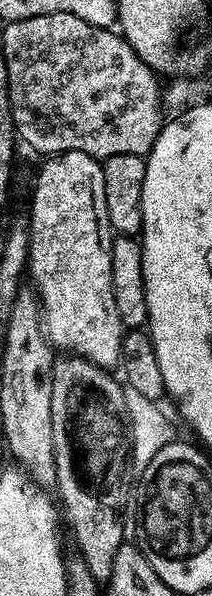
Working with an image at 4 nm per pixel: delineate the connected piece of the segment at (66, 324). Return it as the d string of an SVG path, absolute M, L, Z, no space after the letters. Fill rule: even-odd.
M67 151L61 155L53 155L47 160L48 163L36 175L36 188L32 191L32 215L30 214L30 230L32 240L30 241L30 253L28 254L27 274L32 275L31 286L34 288L39 300L42 312L42 326L45 336L57 352L69 355L80 355L86 361L105 369L112 369L120 363L120 341L122 338L122 324L117 306L114 305L114 290L111 284L111 249L114 240L114 232L108 226L106 217L106 185L104 184L104 168L101 160L91 159L86 153Z

